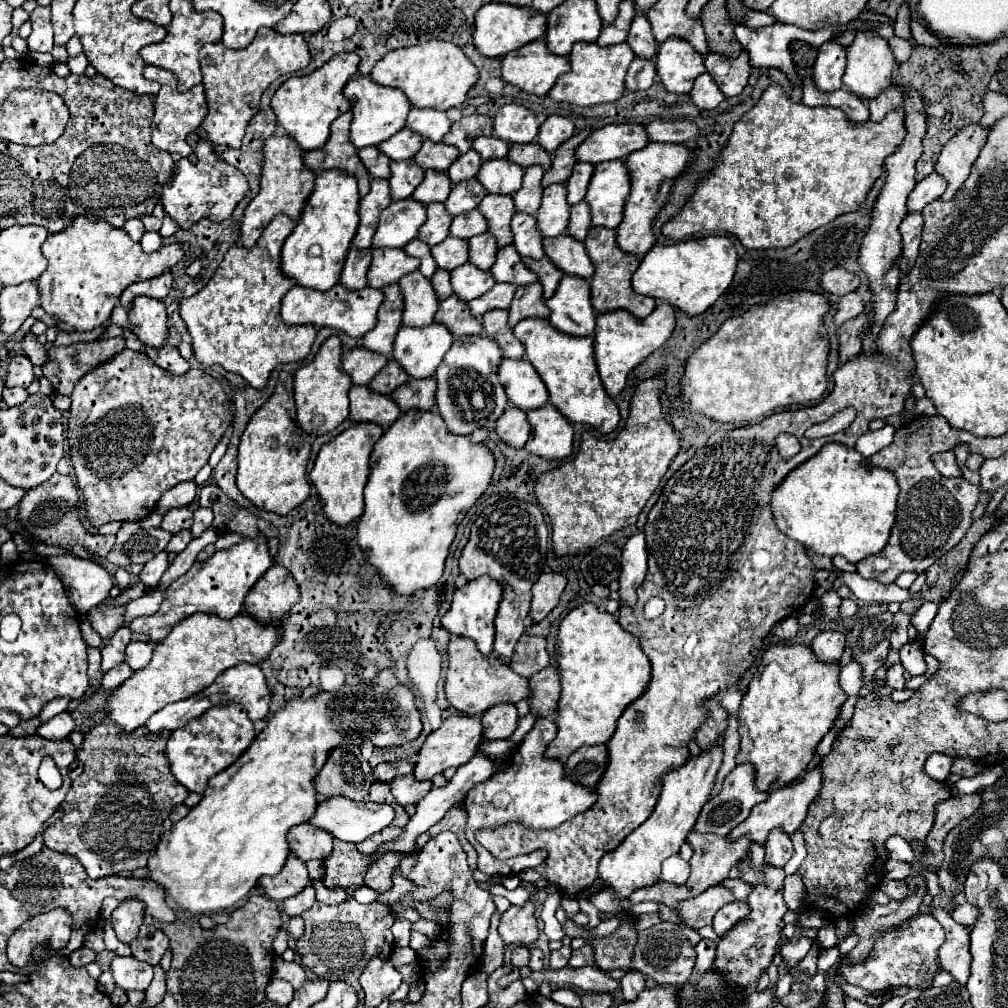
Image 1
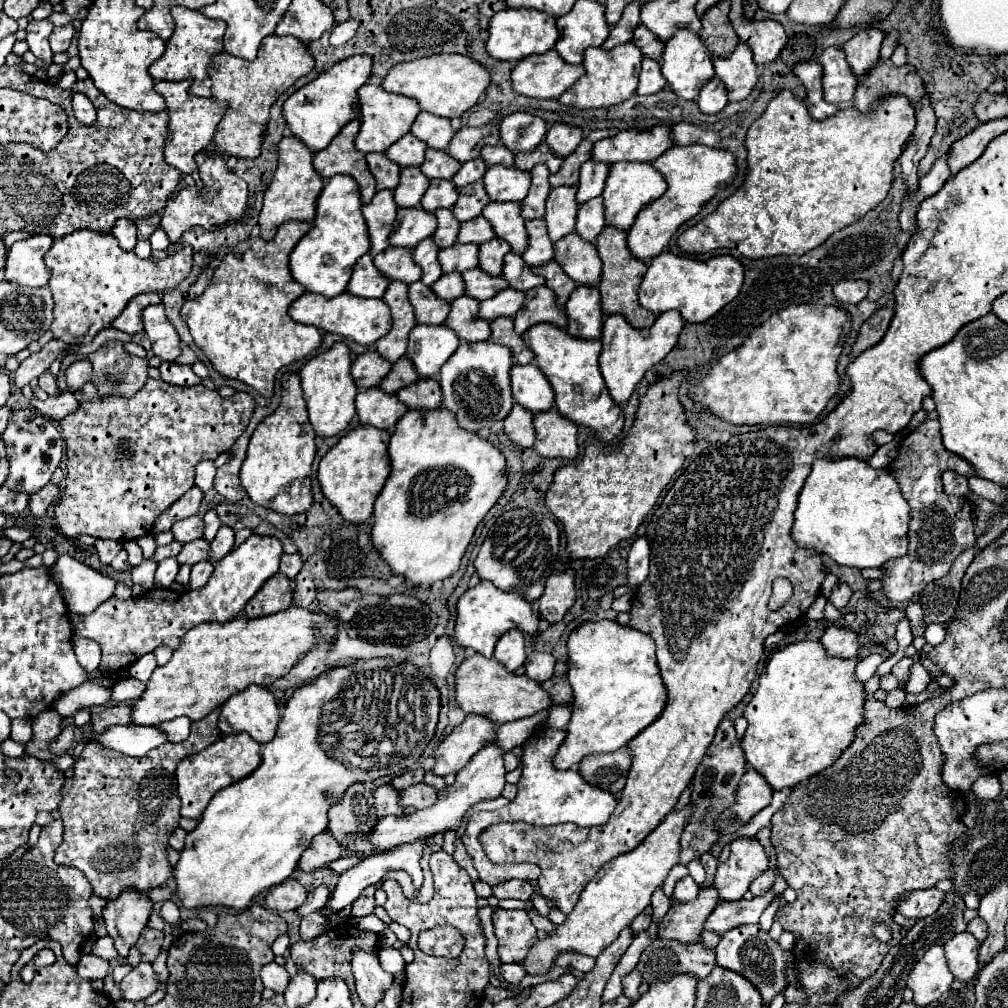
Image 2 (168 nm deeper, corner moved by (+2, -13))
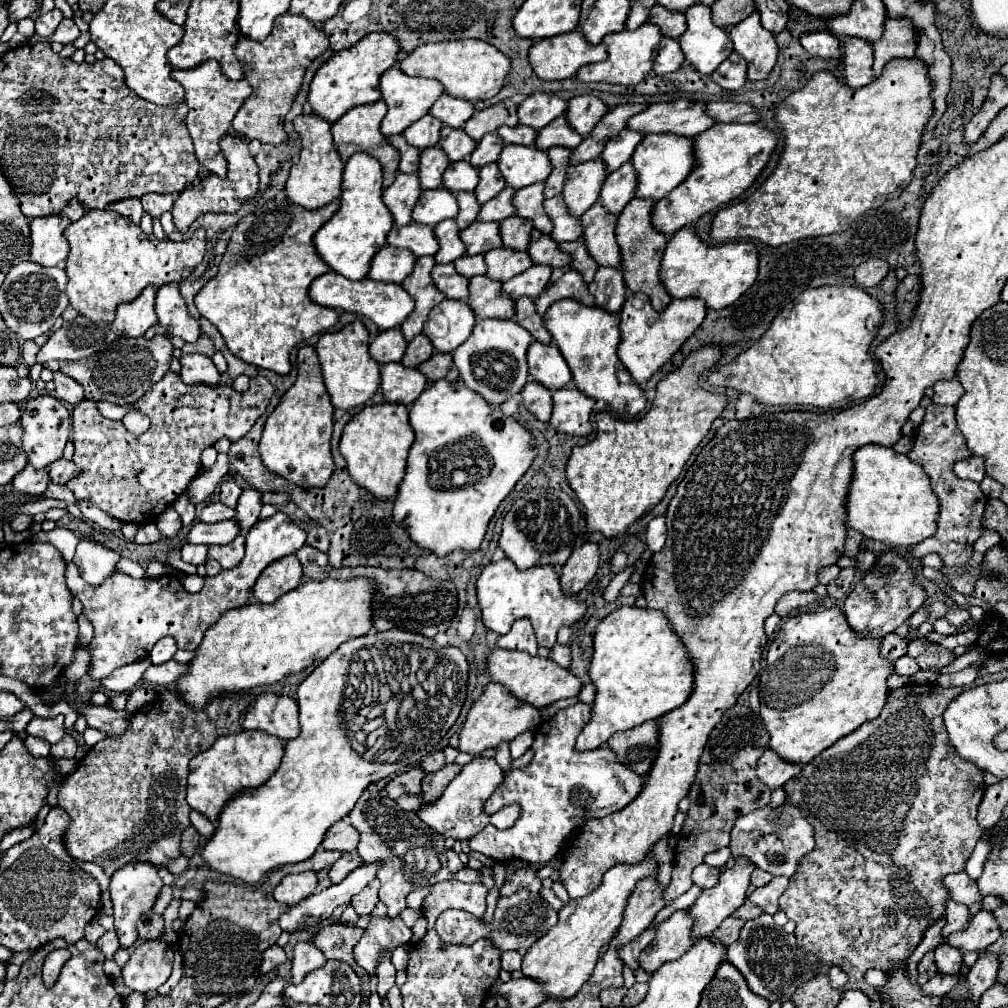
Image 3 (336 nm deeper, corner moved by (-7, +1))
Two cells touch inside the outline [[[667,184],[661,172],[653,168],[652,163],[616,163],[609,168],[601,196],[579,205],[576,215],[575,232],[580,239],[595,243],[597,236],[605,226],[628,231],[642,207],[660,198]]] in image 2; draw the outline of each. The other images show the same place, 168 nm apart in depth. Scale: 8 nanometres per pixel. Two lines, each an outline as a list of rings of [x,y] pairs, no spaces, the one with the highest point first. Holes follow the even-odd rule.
[[[616,163],[609,168],[601,194],[604,206],[605,226],[628,231],[642,207],[660,198],[667,184],[661,172],[653,168],[652,163]]]
[[[601,196],[579,205],[575,221],[575,232],[578,233],[580,239],[595,243],[597,236],[604,228],[604,206]]]

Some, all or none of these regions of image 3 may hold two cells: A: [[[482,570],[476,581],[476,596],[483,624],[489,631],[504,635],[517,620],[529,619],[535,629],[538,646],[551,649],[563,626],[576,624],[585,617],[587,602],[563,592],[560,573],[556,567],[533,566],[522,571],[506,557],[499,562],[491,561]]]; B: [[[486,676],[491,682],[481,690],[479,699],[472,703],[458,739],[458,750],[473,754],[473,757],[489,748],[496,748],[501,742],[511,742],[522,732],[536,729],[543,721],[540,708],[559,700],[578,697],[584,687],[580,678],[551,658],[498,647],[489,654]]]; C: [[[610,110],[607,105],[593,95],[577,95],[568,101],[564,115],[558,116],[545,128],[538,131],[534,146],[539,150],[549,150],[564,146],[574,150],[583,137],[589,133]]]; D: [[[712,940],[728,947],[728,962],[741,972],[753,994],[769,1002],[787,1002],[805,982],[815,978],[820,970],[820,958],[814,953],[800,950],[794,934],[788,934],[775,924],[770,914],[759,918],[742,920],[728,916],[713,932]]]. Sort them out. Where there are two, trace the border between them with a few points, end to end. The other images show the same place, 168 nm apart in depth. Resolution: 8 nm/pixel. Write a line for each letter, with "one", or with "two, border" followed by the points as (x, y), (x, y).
A: one
B: two, border (491, 681), (500, 682), (511, 693), (538, 709)
C: two, border (565, 114), (568, 123), (583, 136)
D: two, border (746, 921), (741, 926), (738, 937), (727, 946)

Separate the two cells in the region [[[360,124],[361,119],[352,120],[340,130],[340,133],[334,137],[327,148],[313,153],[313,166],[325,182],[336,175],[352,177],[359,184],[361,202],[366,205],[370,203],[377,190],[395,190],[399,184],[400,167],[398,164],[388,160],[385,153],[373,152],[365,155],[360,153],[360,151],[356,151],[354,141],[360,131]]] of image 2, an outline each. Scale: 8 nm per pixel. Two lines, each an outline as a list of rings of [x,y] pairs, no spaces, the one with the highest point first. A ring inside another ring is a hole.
[[[361,119],[346,124],[332,143],[324,150],[313,153],[313,166],[325,182],[336,175],[346,175],[359,184],[361,202],[369,204],[374,197],[376,179],[368,170],[365,154],[356,151],[354,141],[360,131]]]
[[[369,153],[365,155],[368,170],[376,179],[377,190],[392,190],[399,184],[400,167],[388,160],[385,153]]]

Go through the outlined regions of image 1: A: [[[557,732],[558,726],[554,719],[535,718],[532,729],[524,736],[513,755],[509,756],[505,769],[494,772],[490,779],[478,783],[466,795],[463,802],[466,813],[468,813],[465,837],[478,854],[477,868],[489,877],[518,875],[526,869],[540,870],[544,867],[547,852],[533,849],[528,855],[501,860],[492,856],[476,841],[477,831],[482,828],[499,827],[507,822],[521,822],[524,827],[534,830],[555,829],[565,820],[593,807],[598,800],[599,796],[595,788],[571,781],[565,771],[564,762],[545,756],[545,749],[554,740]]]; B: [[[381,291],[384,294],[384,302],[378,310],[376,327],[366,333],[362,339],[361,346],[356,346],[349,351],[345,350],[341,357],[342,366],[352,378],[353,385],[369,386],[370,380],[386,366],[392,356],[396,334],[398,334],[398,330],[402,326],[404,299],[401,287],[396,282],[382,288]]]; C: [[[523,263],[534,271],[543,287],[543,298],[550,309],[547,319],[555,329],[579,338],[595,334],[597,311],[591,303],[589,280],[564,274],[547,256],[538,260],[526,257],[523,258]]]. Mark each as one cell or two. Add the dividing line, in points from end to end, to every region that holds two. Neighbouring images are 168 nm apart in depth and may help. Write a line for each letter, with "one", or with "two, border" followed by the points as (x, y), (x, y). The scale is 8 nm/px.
A: one
B: two, border (361, 346), (380, 352), (388, 358)
C: two, border (564, 274), (552, 296), (546, 300)

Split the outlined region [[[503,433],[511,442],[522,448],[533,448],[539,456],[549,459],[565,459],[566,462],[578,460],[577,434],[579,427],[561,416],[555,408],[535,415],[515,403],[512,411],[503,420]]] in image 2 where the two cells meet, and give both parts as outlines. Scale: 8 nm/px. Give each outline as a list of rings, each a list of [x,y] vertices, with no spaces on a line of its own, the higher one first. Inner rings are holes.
[[[515,403],[503,422],[505,437],[522,448],[532,448],[536,438],[532,412],[528,412],[520,404]]]
[[[555,408],[533,415],[536,433],[533,450],[549,459],[578,460],[577,434],[579,427],[561,416]]]

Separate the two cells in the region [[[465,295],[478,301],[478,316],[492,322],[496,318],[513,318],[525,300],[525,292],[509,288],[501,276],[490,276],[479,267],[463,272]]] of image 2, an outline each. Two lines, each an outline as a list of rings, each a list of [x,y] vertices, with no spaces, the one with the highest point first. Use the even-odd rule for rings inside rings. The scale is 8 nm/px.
[[[479,267],[463,272],[465,295],[474,298],[478,303],[496,296],[501,290],[509,288],[508,282],[501,276],[490,276]]]
[[[505,288],[488,300],[479,303],[478,316],[484,321],[492,322],[496,318],[513,318],[525,300],[525,292],[515,288]]]

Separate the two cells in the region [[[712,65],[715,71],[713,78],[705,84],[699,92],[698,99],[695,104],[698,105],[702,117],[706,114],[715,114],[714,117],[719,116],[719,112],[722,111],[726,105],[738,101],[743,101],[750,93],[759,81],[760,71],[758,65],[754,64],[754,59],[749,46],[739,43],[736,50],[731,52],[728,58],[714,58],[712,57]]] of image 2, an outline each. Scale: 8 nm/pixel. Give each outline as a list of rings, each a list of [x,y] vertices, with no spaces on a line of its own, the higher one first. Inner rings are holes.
[[[739,43],[736,50],[731,52],[728,58],[714,58],[712,57],[712,65],[715,71],[716,77],[721,80],[724,87],[727,90],[728,103],[734,103],[743,101],[750,93],[759,81],[760,71],[758,65],[754,64],[754,59],[749,46]]]
[[[716,75],[700,90],[695,104],[698,105],[702,117],[706,114],[715,114],[714,117],[718,117],[719,112],[726,107],[728,104],[727,90]]]

